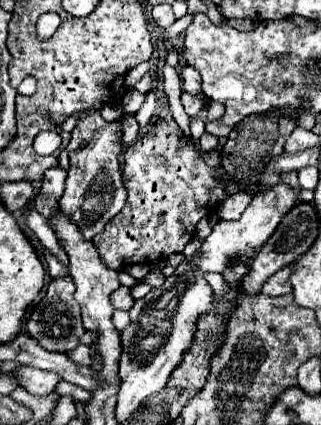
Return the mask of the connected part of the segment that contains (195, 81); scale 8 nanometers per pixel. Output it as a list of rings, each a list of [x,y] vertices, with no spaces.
[[[189,65],[183,69],[183,83],[185,83],[185,91],[201,93],[201,77]]]

